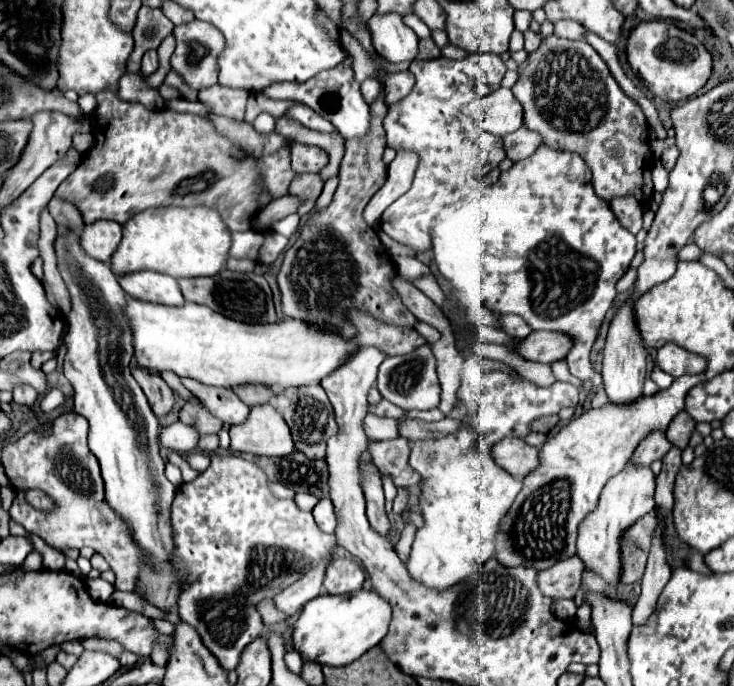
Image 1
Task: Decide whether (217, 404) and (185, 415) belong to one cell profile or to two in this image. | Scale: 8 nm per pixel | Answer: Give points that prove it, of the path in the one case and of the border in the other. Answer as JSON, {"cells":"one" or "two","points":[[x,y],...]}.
{"cells":"two","points":[[197,398],[202,400],[202,403],[204,403],[204,405],[207,407],[207,410],[212,415],[214,415],[214,417],[221,419],[225,424]]}

